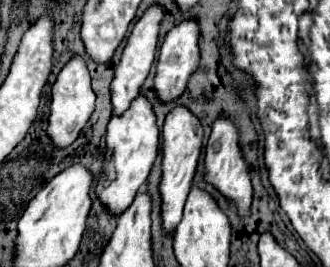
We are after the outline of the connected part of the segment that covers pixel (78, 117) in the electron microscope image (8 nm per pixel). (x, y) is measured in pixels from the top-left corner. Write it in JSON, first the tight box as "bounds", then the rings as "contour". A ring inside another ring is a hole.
{"bounds":[45,57,95,149],"contour":[[[73,57],[61,69],[51,89],[51,113],[49,113],[49,127],[45,133],[55,149],[65,149],[77,139],[79,131],[85,127],[85,123],[93,113],[93,105],[95,105],[95,93],[91,89],[91,77],[89,77],[87,65],[83,59]]]}

